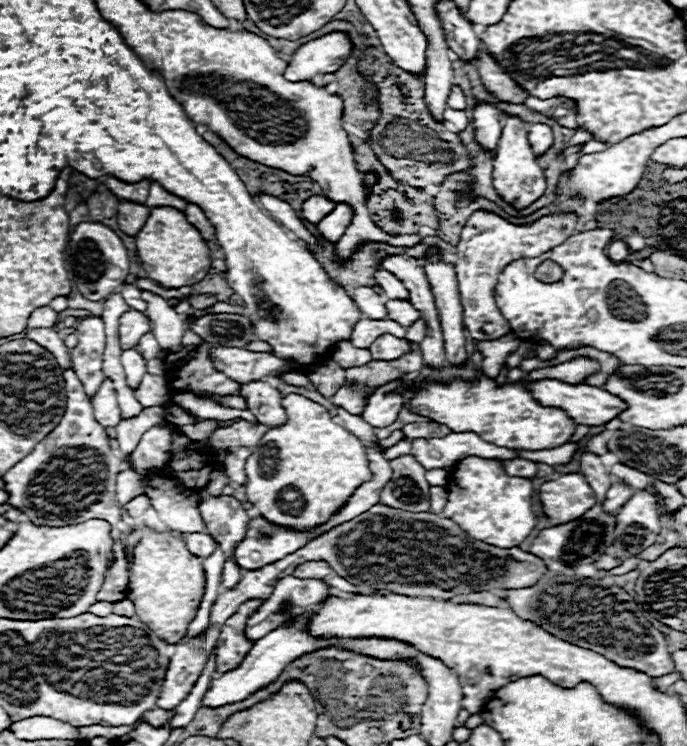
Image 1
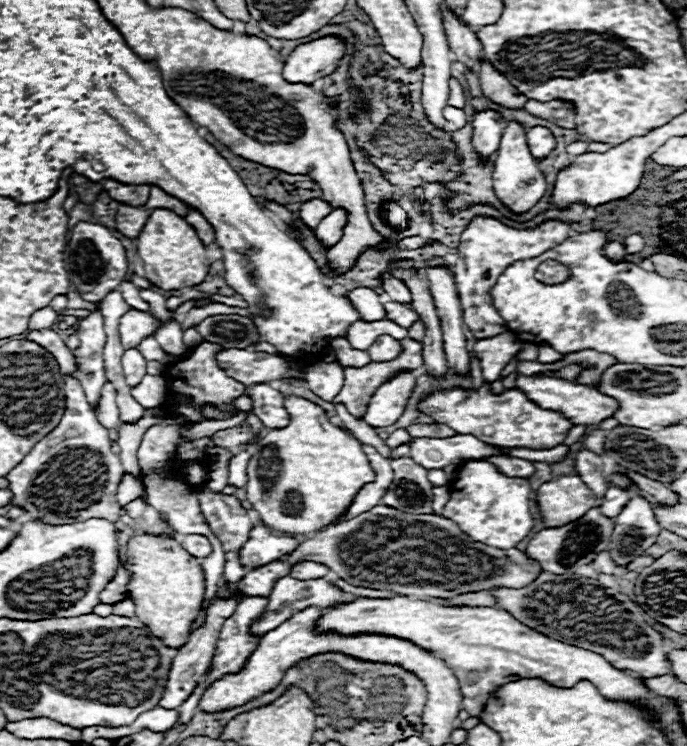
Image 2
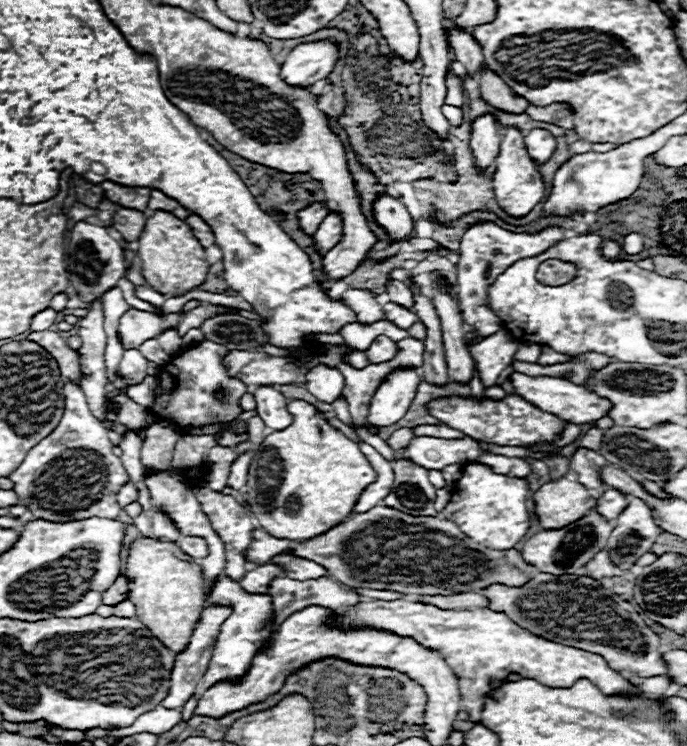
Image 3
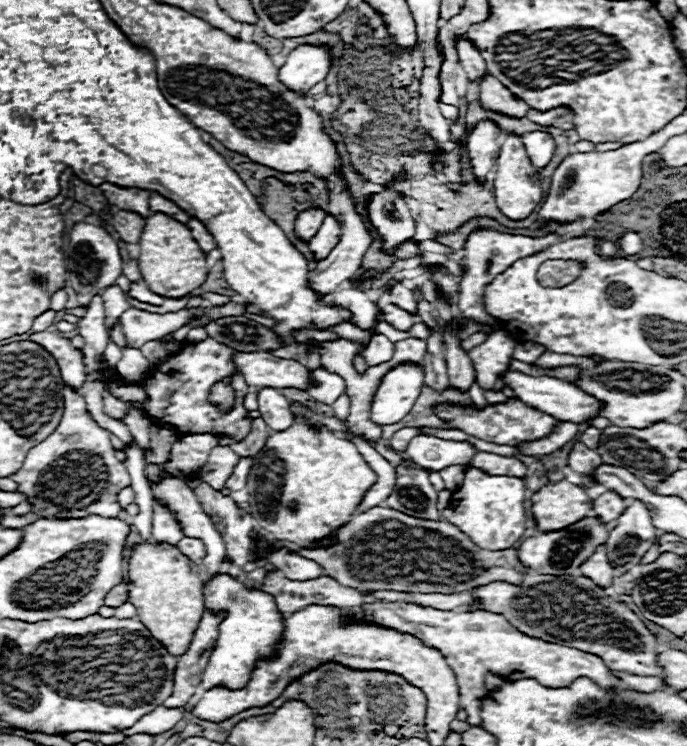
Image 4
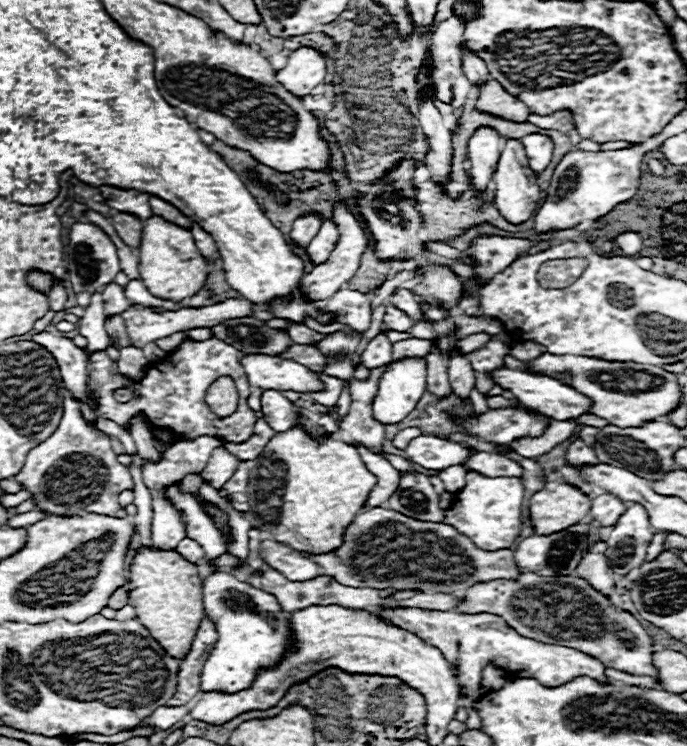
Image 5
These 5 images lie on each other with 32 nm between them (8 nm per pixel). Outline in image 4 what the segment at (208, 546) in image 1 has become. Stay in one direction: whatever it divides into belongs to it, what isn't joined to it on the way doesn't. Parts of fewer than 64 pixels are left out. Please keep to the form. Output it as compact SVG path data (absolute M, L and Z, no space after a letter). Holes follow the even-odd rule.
M182 538L180 542L178 542L178 550L184 554L184 556L188 556L190 560L194 560L194 562L198 562L198 560L202 560L204 556L206 556L206 550L204 550L204 544L200 542L200 540L196 540L196 538Z

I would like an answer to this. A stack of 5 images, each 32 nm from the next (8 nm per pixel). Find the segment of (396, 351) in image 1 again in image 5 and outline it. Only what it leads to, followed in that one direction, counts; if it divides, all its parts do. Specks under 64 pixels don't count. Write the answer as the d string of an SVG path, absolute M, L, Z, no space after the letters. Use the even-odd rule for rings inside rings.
M378 334L362 352L362 364L370 370L388 362L392 362L392 342L384 334Z

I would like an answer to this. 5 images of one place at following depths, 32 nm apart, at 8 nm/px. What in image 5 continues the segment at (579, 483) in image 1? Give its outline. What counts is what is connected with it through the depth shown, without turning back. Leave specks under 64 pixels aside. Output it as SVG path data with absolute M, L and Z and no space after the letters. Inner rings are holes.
M560 482L554 490L536 492L528 500L528 512L534 534L550 536L582 522L590 512L590 498L578 488Z

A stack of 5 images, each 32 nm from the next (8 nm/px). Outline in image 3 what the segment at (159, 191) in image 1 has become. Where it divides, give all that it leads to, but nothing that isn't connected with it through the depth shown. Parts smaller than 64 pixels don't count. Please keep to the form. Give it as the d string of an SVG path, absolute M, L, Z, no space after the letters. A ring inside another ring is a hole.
M152 190L150 202L148 202L148 210L164 210L164 212L172 212L172 214L178 216L180 220L186 220L186 216L188 216L188 212L186 212L176 200L164 196L164 194L158 192L158 190Z

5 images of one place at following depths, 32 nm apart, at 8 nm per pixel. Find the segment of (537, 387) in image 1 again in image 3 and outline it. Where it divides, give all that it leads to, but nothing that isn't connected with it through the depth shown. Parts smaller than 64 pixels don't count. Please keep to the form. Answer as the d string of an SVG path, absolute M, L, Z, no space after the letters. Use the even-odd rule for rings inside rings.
M512 372L510 382L514 386L514 392L518 392L518 396L522 396L524 400L530 400L530 404L534 404L536 408L542 408L546 412L554 412L558 418L572 422L572 424L592 424L596 420L600 420L602 416L606 416L610 402L596 396L594 392L588 392L582 386L576 386L568 380L562 378L552 378L552 376L526 376L520 372Z

